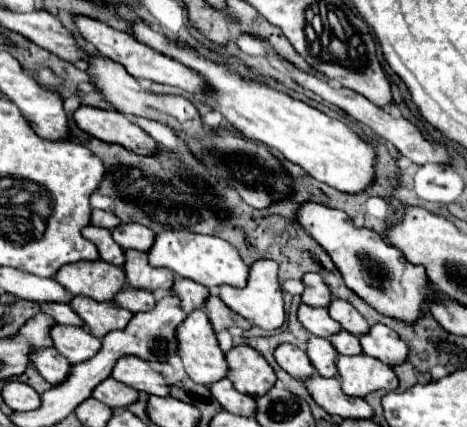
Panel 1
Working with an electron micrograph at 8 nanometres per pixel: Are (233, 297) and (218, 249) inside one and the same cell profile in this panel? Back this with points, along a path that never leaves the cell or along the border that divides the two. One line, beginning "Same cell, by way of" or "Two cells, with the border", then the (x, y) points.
Two cells, with the border (216, 289), (222, 285), (229, 285), (235, 288), (245, 288), (249, 277), (250, 265)

